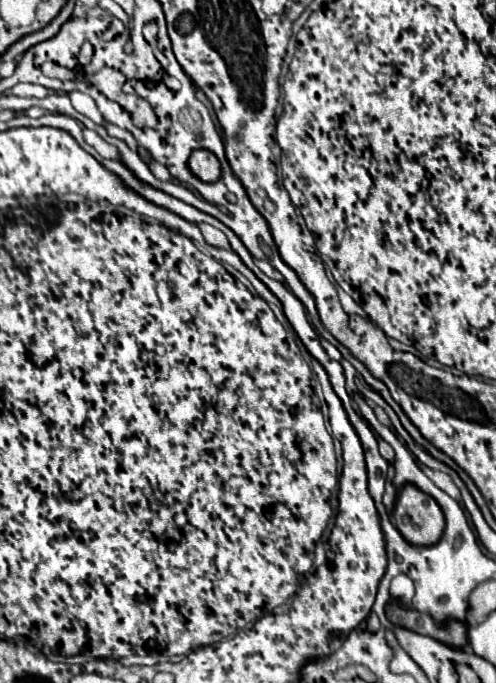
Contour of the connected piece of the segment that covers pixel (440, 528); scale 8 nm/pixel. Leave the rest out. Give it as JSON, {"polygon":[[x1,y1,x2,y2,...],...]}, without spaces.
{"polygon":[[412,484,400,490,392,514,398,532,414,546,432,546,444,532,444,514,440,506]]}

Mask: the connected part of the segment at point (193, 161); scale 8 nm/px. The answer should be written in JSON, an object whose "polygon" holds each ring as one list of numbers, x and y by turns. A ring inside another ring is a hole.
{"polygon":[[194,150,188,158,188,168,202,182,216,182,220,178,220,162,208,150]]}

